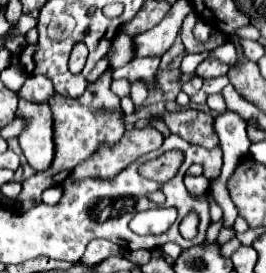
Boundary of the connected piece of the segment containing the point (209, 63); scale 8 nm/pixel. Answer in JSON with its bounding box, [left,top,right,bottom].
[195,58,229,78]

